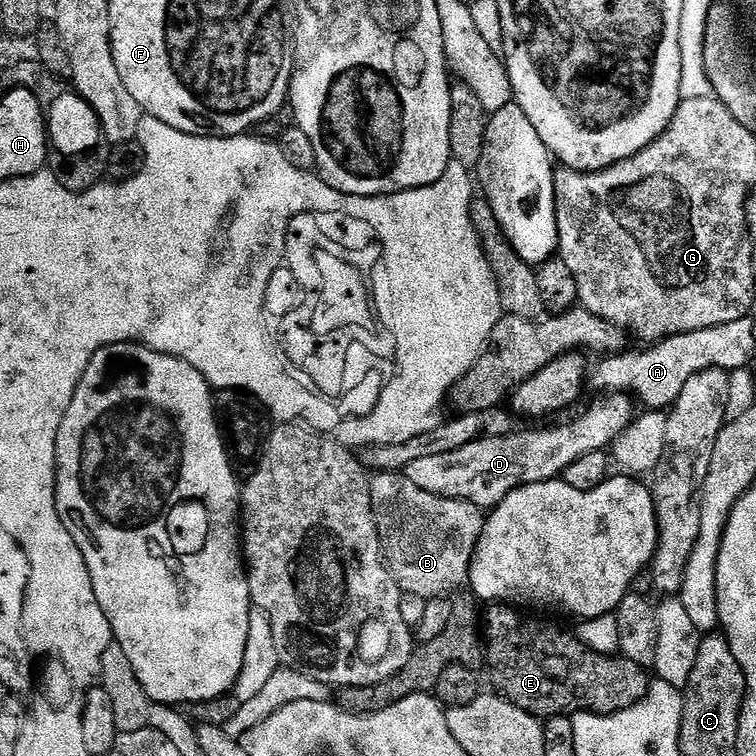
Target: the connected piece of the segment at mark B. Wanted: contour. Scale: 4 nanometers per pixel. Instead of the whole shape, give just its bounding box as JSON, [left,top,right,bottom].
[368,472,486,602]

